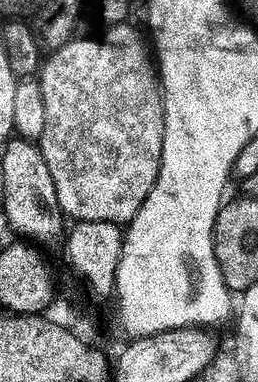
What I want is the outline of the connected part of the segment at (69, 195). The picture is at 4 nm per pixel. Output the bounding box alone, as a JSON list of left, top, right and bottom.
[39,24,165,227]

